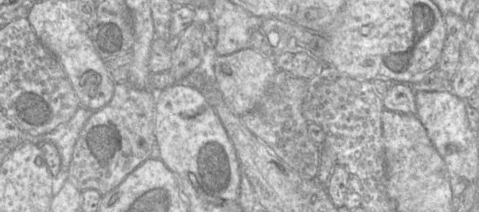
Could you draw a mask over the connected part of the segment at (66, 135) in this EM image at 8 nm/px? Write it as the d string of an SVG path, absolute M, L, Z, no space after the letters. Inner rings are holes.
M79 107L69 121L41 138L41 143L50 142L56 146L59 152L61 166L55 178L60 174L68 174L75 144L92 113L93 111L85 107Z

